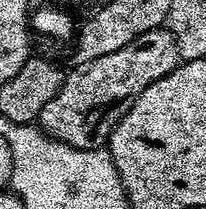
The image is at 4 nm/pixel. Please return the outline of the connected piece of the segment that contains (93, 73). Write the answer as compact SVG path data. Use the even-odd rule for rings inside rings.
M157 26L151 32L143 32L131 44L119 48L119 52L110 52L108 56L99 56L99 60L77 62L74 70L66 73L65 83L47 100L39 119L40 129L44 130L56 142L66 142L69 146L84 150L100 150L108 143L109 137L117 127L117 122L135 104L135 100L155 80L163 80L182 61L175 36L165 26Z

